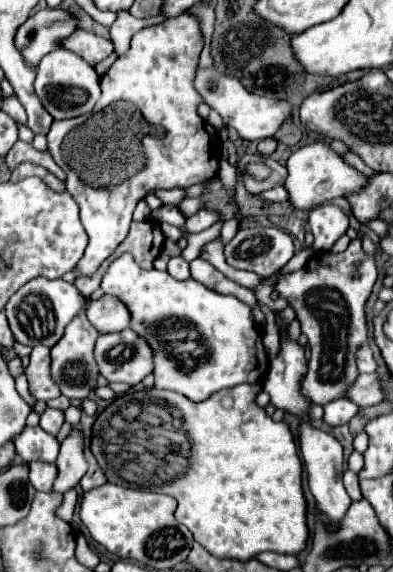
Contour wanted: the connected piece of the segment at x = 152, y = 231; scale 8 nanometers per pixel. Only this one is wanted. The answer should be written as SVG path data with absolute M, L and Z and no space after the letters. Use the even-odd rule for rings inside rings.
M147 218L143 222L133 222L131 224L131 230L129 230L127 238L117 246L117 252L113 252L113 256L119 256L123 252L131 252L135 262L141 268L151 270L153 260L163 250L163 242L165 242L165 236L161 232L161 226L155 220Z

